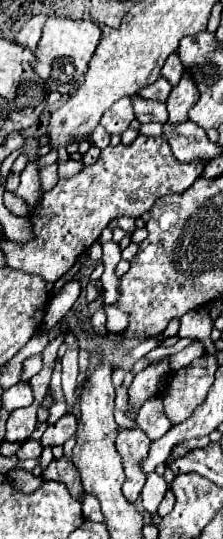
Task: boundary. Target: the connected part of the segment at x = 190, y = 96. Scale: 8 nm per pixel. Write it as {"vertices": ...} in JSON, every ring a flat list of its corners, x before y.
{"vertices":[[185,69,183,79,173,87,167,99,167,109,169,109,169,123,179,125,187,121,187,111,199,101,199,91,193,81,193,73]]}

